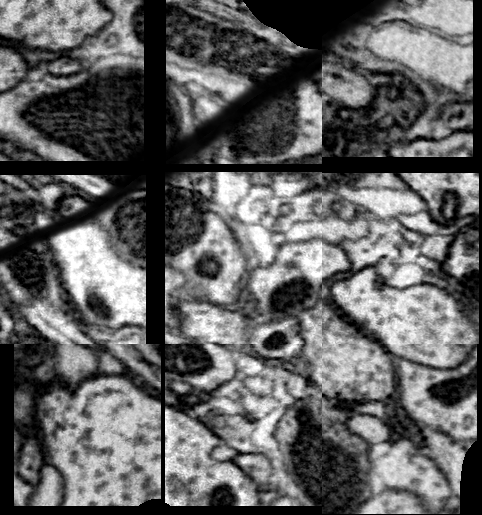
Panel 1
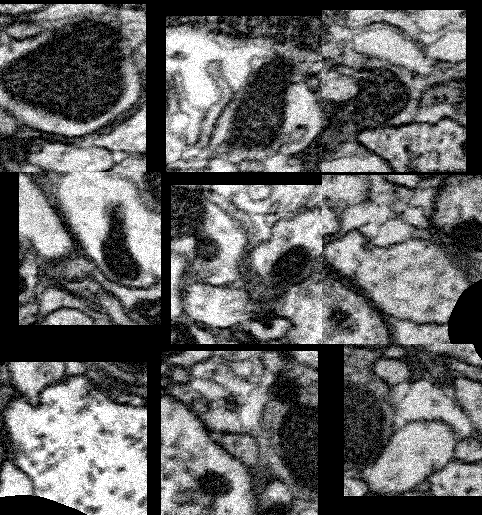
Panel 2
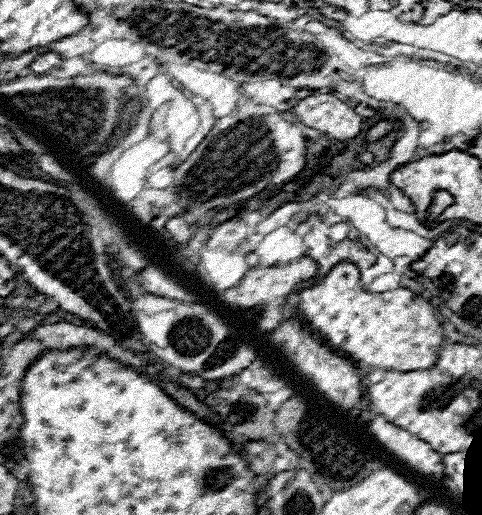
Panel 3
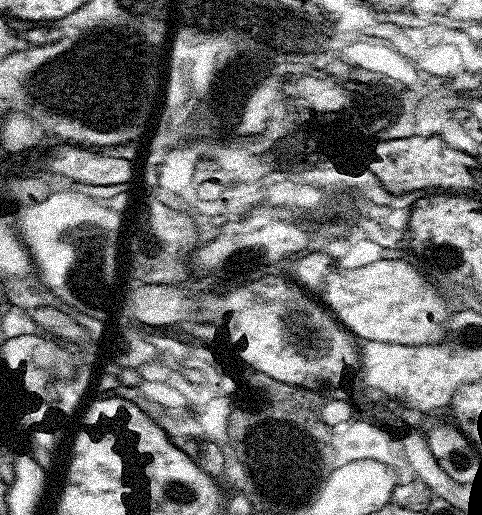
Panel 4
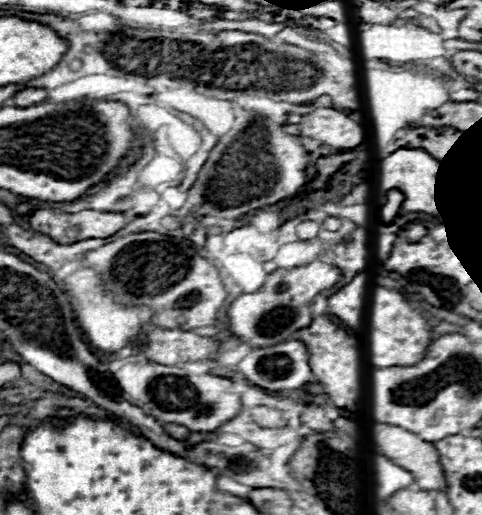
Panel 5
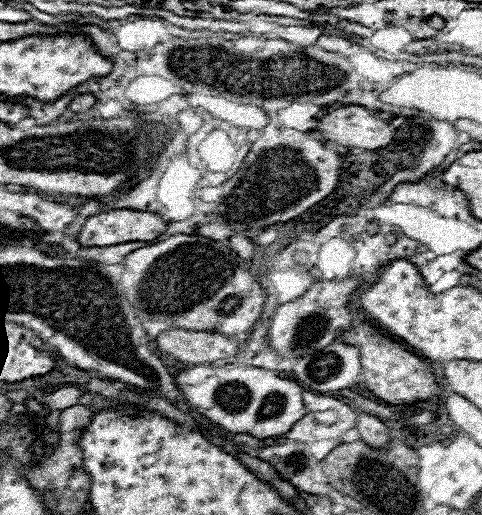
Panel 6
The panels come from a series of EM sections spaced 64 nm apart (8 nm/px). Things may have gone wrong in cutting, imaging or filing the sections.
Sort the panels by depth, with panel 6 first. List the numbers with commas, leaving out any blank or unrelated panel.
6, 3, 5, 1, 2, 4

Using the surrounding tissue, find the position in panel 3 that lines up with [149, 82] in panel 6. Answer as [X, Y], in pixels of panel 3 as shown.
[116, 47]

